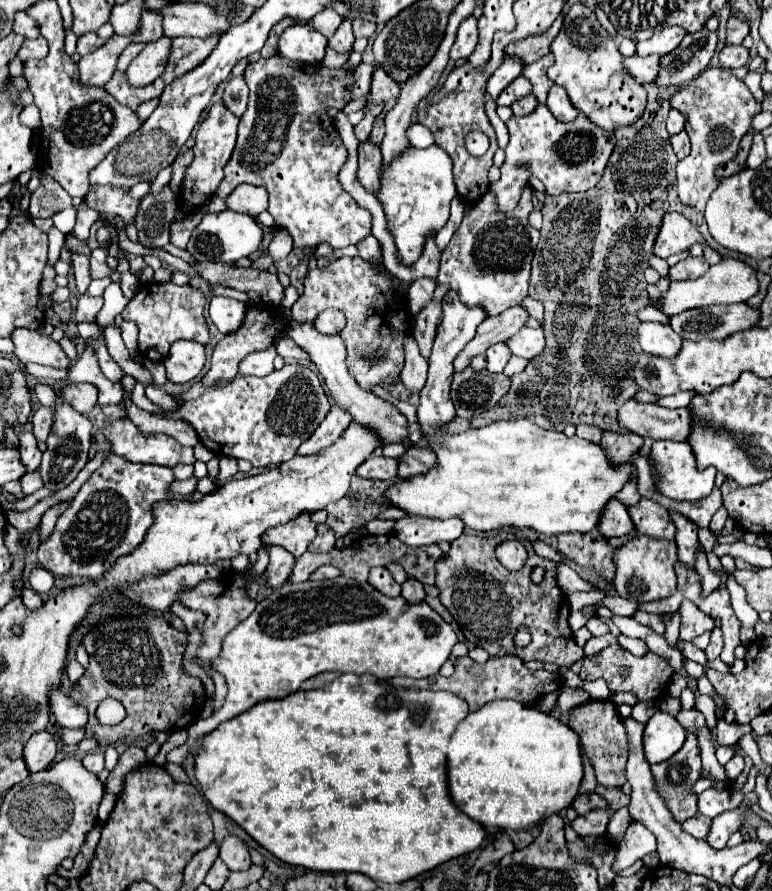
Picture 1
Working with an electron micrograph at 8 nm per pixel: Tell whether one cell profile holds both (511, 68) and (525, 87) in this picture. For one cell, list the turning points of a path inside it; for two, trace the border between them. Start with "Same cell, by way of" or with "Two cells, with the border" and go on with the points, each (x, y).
Two cells, with the border (496, 101), (499, 94), (515, 78), (522, 75)

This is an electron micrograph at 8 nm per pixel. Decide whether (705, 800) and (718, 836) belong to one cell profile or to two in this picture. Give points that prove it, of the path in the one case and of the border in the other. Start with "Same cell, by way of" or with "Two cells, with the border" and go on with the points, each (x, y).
Two cells, with the border (712, 818), (720, 816), (723, 812), (738, 808), (743, 803), (745, 796), (754, 791)

